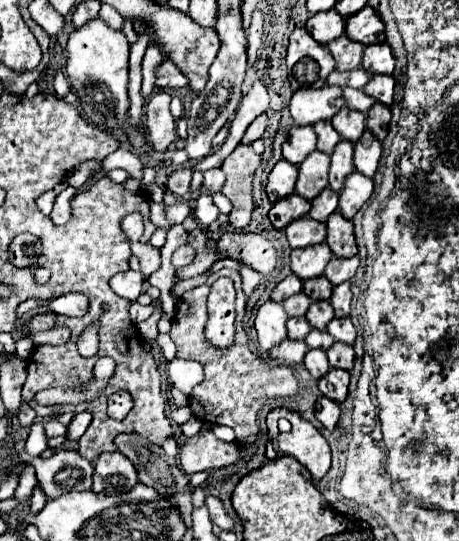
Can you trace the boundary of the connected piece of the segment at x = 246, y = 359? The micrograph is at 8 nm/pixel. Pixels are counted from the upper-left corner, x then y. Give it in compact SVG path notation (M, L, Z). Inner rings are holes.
M221 269L213 275L209 275L209 279L201 285L195 287L187 293L181 295L177 309L175 309L175 317L173 317L173 325L171 325L171 339L177 345L177 357L179 359L193 359L199 361L205 367L205 379L193 389L191 397L189 397L189 407L193 409L193 415L209 425L227 425L235 431L237 435L237 443L241 445L249 445L255 441L257 437L257 413L261 409L261 405L271 399L271 397L295 397L299 387L297 387L297 379L291 367L287 365L267 365L263 359L259 359L257 355L253 355L249 351L247 345L247 333L243 329L243 315L245 315L245 293L241 289L241 277L237 271L233 269ZM221 277L231 277L235 283L235 291L237 291L237 319L235 319L235 341L231 347L217 349L213 347L207 337L205 337L205 321L207 321L207 293L211 289L211 285Z

